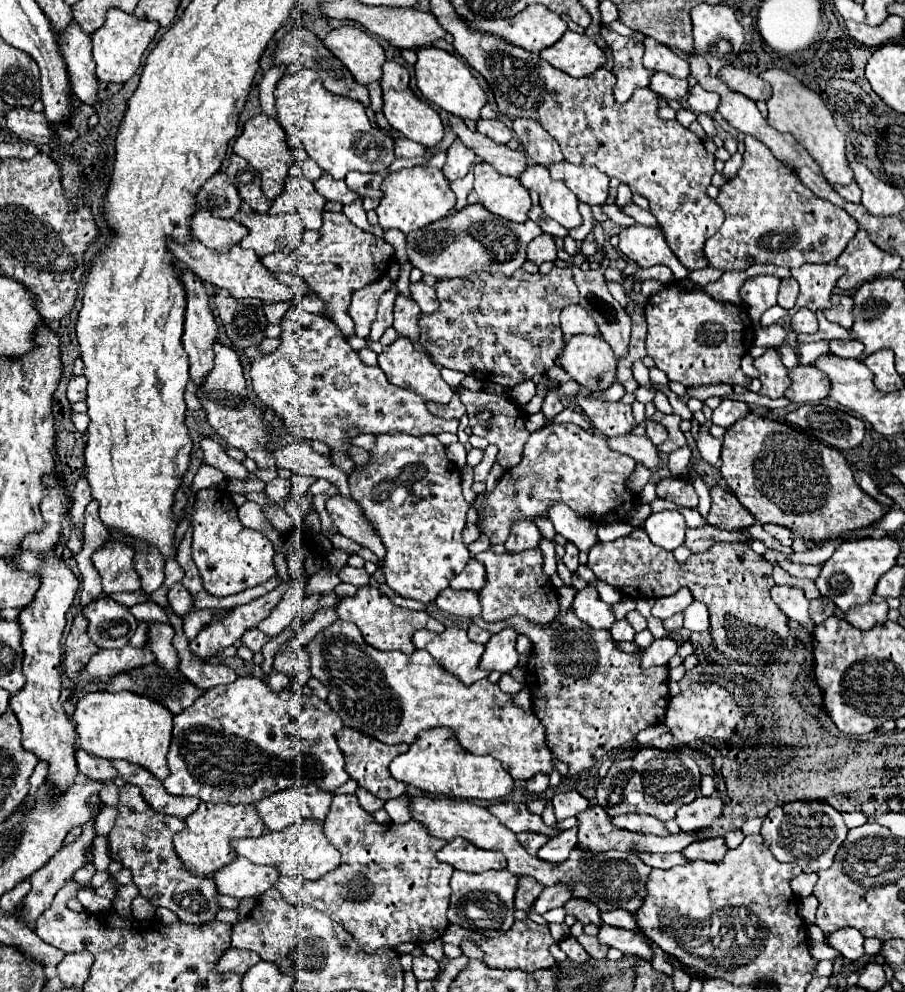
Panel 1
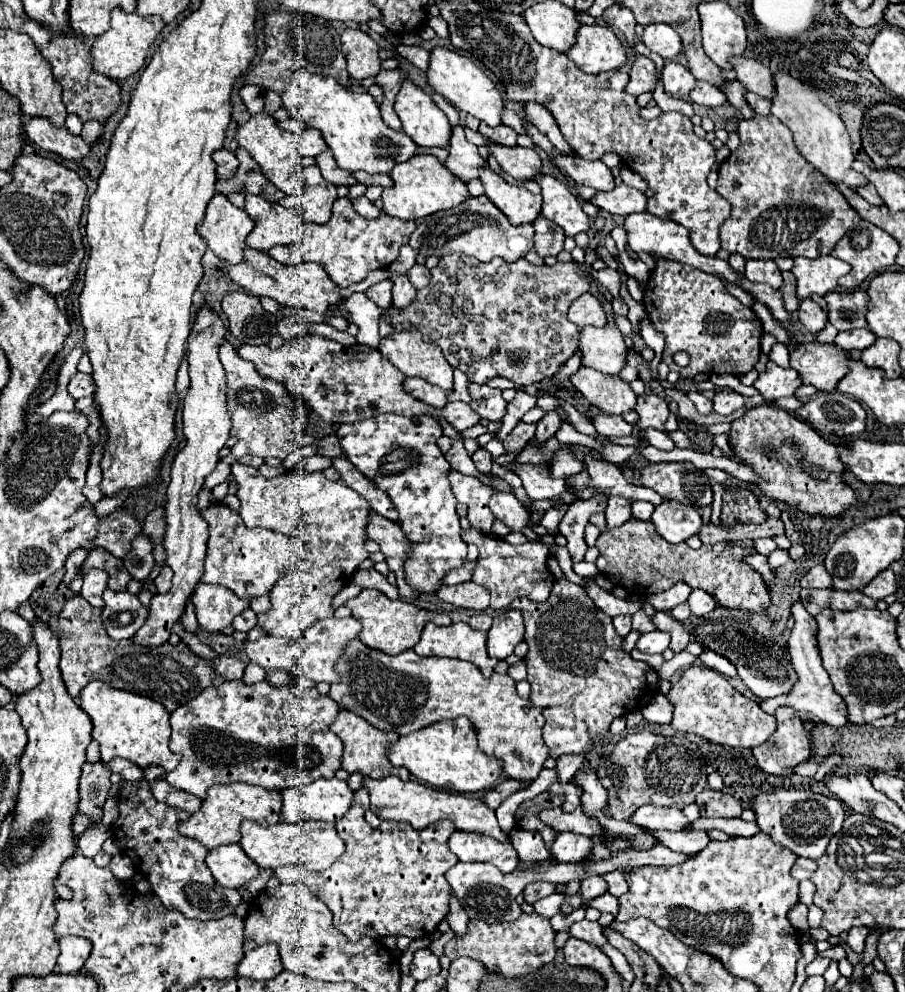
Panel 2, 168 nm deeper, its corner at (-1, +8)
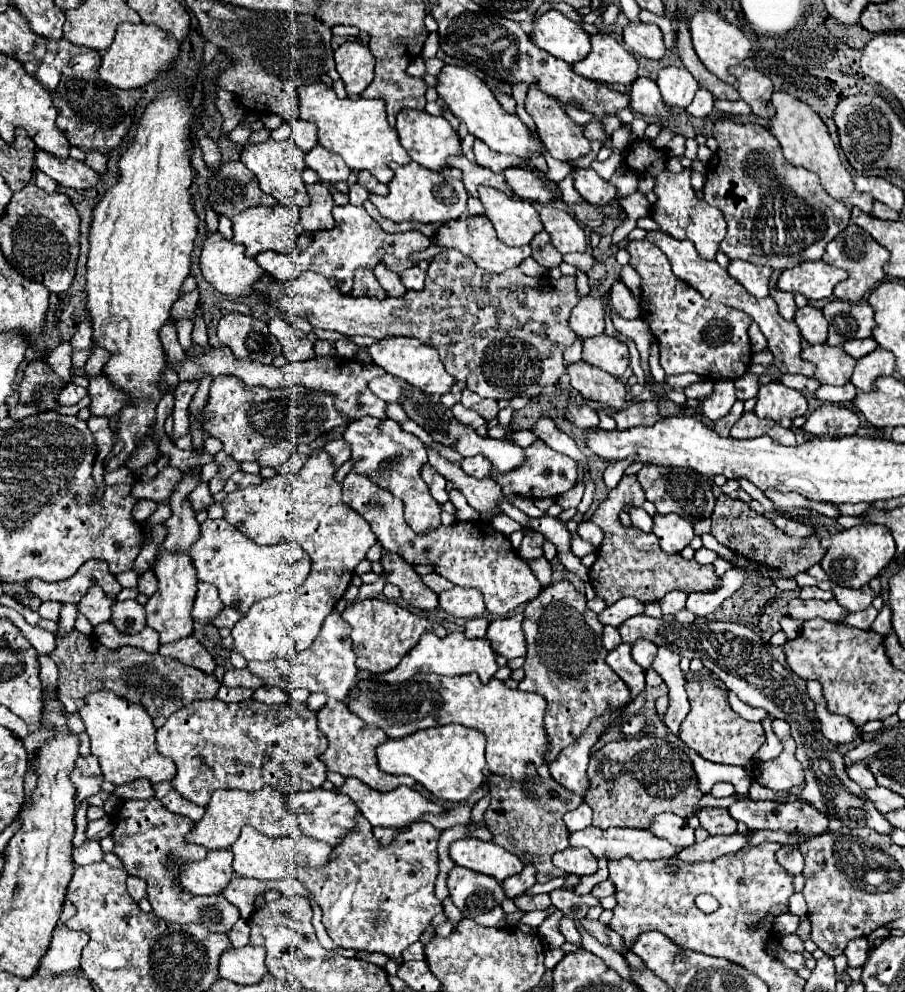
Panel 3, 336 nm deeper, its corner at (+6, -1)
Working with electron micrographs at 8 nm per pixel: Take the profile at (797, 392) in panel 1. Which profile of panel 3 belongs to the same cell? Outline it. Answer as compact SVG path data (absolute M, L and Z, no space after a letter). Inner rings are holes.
M827 344L803 348L801 358L815 364L815 372L813 372L815 380L831 386L847 384L855 366L855 360L849 358L841 348L833 348Z

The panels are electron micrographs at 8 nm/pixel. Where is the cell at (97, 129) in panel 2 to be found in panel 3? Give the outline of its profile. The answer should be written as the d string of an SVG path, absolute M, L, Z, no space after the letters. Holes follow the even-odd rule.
M87 150L85 164L95 172L105 172L105 156L99 150Z

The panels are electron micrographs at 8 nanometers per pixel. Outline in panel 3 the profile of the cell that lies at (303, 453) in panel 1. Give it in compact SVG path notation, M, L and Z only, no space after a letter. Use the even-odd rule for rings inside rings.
M351 470L342 482L342 500L347 506L351 506L355 512L359 512L375 532L379 544L395 554L401 554L411 564L433 564L435 570L445 576L447 580L453 580L455 586L461 588L477 588L485 596L487 612L503 616L515 610L517 606L531 602L539 596L541 584L533 576L529 564L519 558L517 550L511 546L509 538L497 530L493 530L489 524L483 524L479 520L475 522L459 522L449 528L441 526L429 534L415 534L405 518L403 518L403 506L393 498L391 494L385 494L379 486L373 486L368 478Z

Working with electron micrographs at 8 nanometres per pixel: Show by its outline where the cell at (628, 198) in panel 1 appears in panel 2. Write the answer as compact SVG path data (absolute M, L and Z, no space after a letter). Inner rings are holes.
M628 167L622 169L622 181L624 181L624 183L630 183L632 187L636 187L636 189L642 191L642 193L646 193L646 189L648 189L648 183L646 183L636 171L632 171L632 169L628 169Z

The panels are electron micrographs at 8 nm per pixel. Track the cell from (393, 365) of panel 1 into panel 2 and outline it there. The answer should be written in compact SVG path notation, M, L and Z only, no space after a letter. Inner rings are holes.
M400 331L380 341L380 353L406 377L420 377L452 391L452 365L434 343L424 343L420 331Z

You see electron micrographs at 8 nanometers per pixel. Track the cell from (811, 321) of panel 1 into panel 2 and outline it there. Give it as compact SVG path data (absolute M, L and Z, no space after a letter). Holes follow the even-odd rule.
M804 299L800 303L800 309L798 309L798 319L802 321L802 325L810 331L810 333L820 333L826 323L828 323L828 315L826 311L814 303L812 299Z

